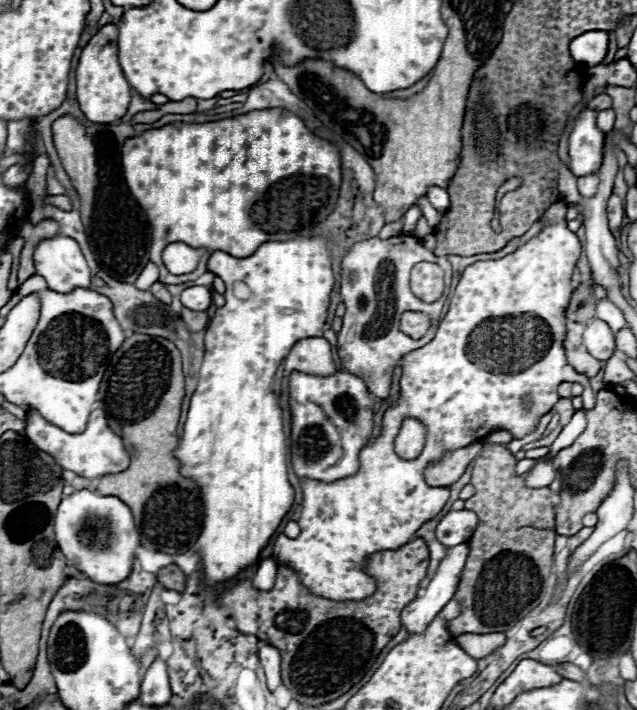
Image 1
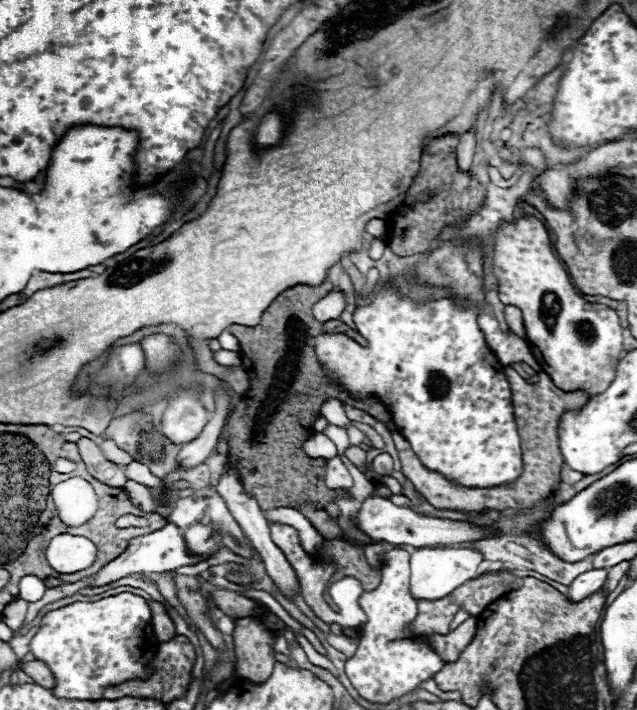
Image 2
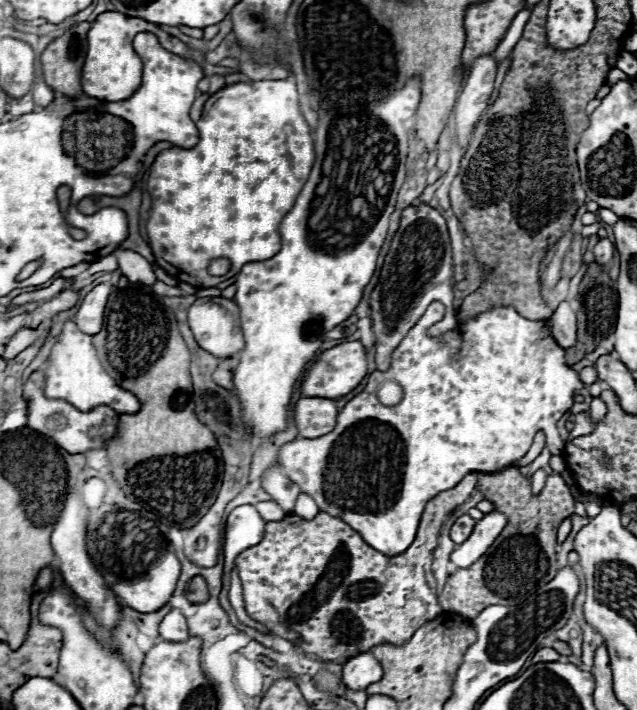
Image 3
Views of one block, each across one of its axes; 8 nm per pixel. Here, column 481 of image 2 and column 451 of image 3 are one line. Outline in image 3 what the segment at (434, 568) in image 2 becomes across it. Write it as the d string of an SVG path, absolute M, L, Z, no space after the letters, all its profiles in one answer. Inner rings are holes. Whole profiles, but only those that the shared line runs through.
M488 512L484 514L484 518L480 522L476 522L472 534L468 536L466 542L462 542L452 554L450 554L450 562L462 570L468 568L470 564L474 564L496 540L496 536L502 532L506 524L506 516L500 512Z

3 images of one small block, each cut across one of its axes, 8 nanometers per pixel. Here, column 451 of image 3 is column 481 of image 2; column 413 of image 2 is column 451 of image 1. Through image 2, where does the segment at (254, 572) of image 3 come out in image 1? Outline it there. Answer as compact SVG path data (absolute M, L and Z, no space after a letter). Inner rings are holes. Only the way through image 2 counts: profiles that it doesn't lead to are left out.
M476 440L476 442L470 442L470 444L462 446L462 448L446 452L440 460L432 462L426 468L426 472L424 472L426 482L430 486L450 486L452 482L456 482L462 476L468 462L474 460L480 450L482 450L482 442Z

